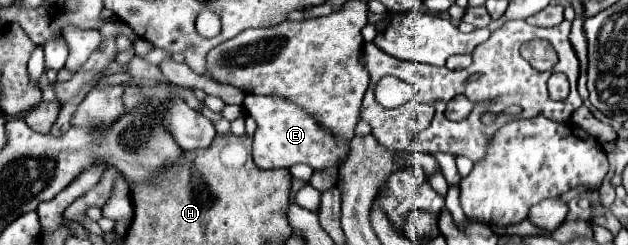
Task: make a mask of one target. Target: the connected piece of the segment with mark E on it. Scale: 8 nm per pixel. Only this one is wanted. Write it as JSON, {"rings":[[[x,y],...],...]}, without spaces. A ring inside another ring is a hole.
{"rings":[[[247,94],[243,108],[247,116],[257,122],[253,136],[253,160],[259,168],[287,168],[293,164],[307,164],[315,170],[323,170],[333,164],[341,164],[349,154],[347,142],[327,134],[327,130],[323,130],[305,110],[295,108],[295,104],[283,98]]]}

